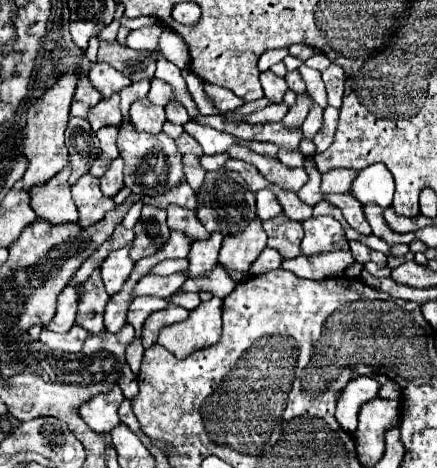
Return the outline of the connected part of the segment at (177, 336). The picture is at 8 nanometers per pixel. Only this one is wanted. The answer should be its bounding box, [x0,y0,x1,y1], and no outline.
[157,297,223,359]

